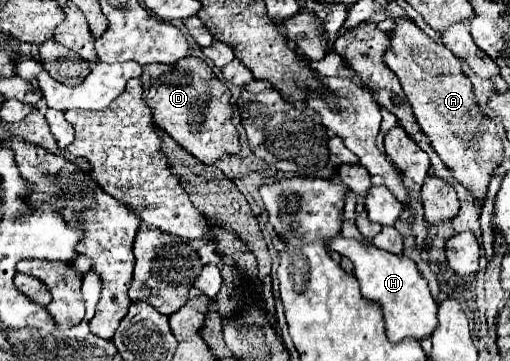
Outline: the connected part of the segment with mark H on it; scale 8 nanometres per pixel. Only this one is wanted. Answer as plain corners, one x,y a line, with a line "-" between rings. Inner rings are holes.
341,235
331,239
329,247
333,251
337,251
339,255
345,255
353,261
355,277
361,285
363,297
377,301
383,307
385,331
387,331
387,337
391,343
399,343
409,337
421,341
421,339
427,339
435,333
435,329
437,329
437,301
433,305
429,285
421,277
417,265
411,259
377,249
373,243
365,245
355,239
345,239

